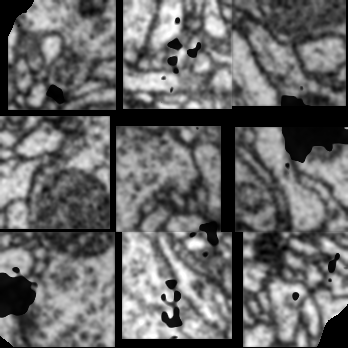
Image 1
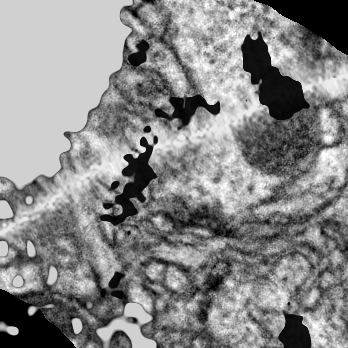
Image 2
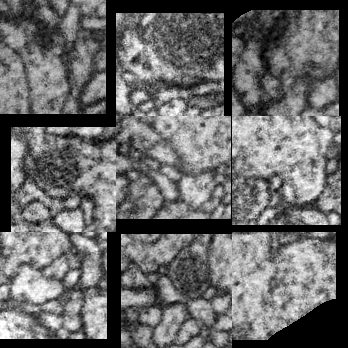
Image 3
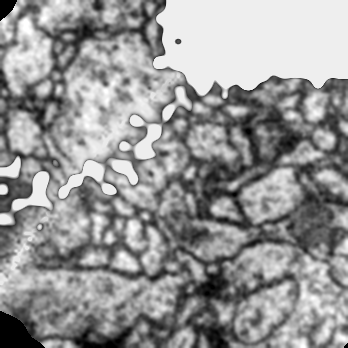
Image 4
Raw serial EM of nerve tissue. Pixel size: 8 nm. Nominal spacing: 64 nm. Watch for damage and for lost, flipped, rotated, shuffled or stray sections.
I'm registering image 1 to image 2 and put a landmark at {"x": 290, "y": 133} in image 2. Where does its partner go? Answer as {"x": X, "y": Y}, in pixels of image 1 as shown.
{"x": 58, "y": 211}

